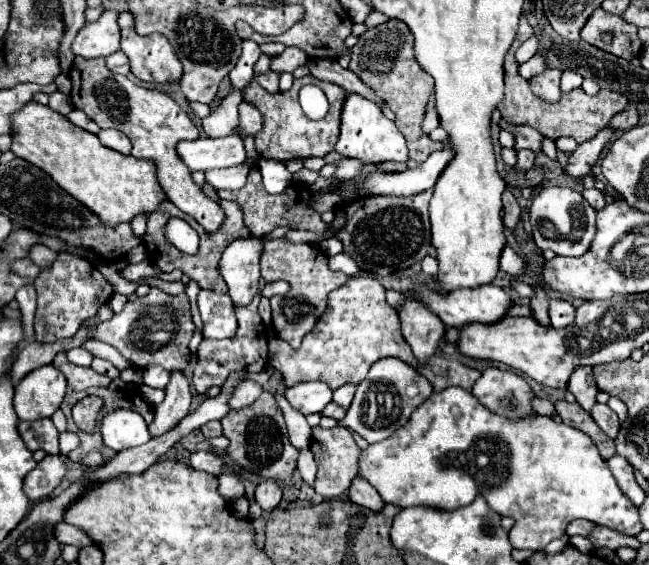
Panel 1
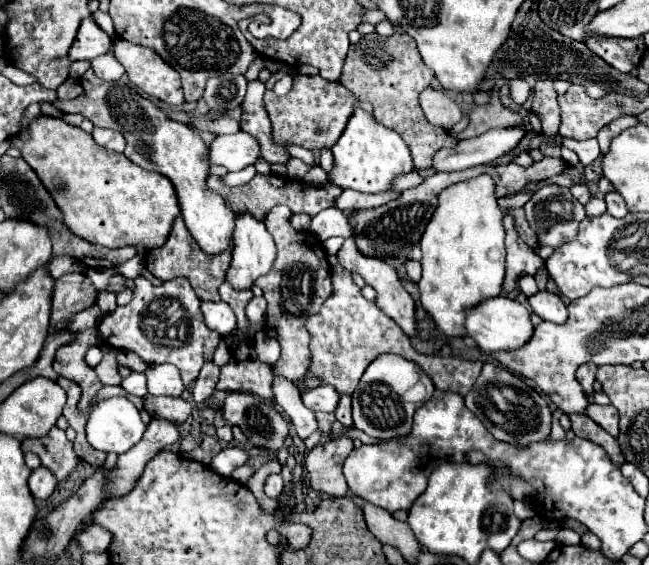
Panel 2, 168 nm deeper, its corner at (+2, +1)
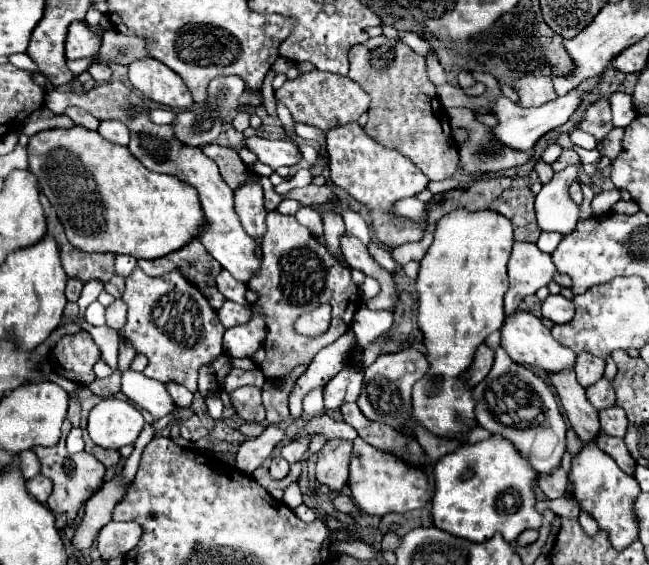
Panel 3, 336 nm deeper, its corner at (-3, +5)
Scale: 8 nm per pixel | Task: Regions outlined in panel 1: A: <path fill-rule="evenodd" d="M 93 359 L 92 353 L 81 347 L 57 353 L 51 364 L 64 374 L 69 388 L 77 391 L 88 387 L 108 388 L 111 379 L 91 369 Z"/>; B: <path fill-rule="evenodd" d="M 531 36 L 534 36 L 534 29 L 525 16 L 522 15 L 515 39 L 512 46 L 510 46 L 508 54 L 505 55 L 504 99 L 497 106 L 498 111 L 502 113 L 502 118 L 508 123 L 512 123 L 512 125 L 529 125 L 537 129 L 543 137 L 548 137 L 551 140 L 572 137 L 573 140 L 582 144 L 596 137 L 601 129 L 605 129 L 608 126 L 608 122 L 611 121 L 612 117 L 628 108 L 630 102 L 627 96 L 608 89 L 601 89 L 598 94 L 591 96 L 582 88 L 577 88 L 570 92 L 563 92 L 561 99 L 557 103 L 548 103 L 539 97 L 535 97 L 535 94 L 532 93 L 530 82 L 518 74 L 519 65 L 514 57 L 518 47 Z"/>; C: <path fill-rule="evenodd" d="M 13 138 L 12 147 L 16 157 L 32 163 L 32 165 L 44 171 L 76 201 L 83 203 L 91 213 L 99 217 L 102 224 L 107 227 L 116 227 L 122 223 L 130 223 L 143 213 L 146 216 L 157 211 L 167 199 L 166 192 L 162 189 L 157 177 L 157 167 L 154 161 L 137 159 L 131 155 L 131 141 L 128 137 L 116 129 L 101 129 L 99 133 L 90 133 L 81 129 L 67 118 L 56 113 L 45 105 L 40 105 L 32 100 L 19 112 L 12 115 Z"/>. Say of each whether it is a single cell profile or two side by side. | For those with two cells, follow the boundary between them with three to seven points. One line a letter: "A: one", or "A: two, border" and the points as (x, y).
A: two, border (66, 352), (66, 356), (71, 361), (90, 368)
B: one
C: two, border (97, 134), (97, 138), (105, 146), (123, 154), (130, 154)

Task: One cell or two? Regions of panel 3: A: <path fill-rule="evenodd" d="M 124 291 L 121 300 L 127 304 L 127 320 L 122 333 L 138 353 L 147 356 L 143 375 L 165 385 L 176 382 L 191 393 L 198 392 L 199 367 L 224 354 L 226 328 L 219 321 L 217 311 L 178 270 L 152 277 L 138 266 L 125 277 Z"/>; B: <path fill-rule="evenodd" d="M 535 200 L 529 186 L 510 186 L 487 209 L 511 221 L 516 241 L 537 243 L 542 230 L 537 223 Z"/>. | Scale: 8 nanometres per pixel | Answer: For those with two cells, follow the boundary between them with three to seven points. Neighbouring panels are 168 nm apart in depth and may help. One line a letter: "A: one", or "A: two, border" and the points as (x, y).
A: one
B: one

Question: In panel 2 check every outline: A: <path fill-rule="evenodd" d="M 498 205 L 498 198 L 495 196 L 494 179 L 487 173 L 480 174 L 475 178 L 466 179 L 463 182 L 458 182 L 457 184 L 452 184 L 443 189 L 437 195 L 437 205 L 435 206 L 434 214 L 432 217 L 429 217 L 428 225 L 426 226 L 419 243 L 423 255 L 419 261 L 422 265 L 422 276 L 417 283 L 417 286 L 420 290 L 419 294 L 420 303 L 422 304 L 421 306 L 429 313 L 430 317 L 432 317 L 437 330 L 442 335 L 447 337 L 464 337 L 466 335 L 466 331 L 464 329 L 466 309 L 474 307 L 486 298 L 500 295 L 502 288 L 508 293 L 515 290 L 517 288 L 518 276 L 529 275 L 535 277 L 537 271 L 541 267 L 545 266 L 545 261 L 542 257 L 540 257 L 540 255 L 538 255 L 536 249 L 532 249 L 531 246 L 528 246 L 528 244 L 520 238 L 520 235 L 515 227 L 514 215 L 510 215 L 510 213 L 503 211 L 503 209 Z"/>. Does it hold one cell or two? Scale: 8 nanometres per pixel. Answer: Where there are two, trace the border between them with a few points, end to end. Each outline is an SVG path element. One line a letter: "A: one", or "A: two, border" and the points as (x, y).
A: two, border (505, 212), (501, 219), (504, 228), (504, 246), (506, 251), (503, 287)

